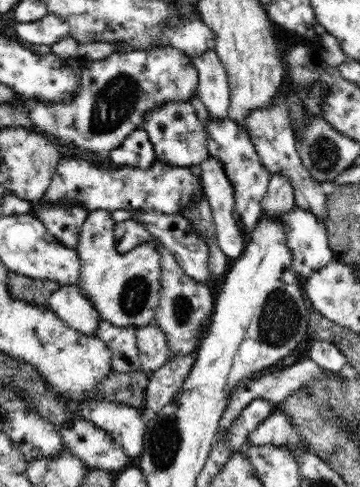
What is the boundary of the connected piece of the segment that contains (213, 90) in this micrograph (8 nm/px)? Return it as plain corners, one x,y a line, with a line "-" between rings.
216,50
193,58
198,73
197,96
208,111
212,121
224,121
229,118
230,87
228,73
223,67

